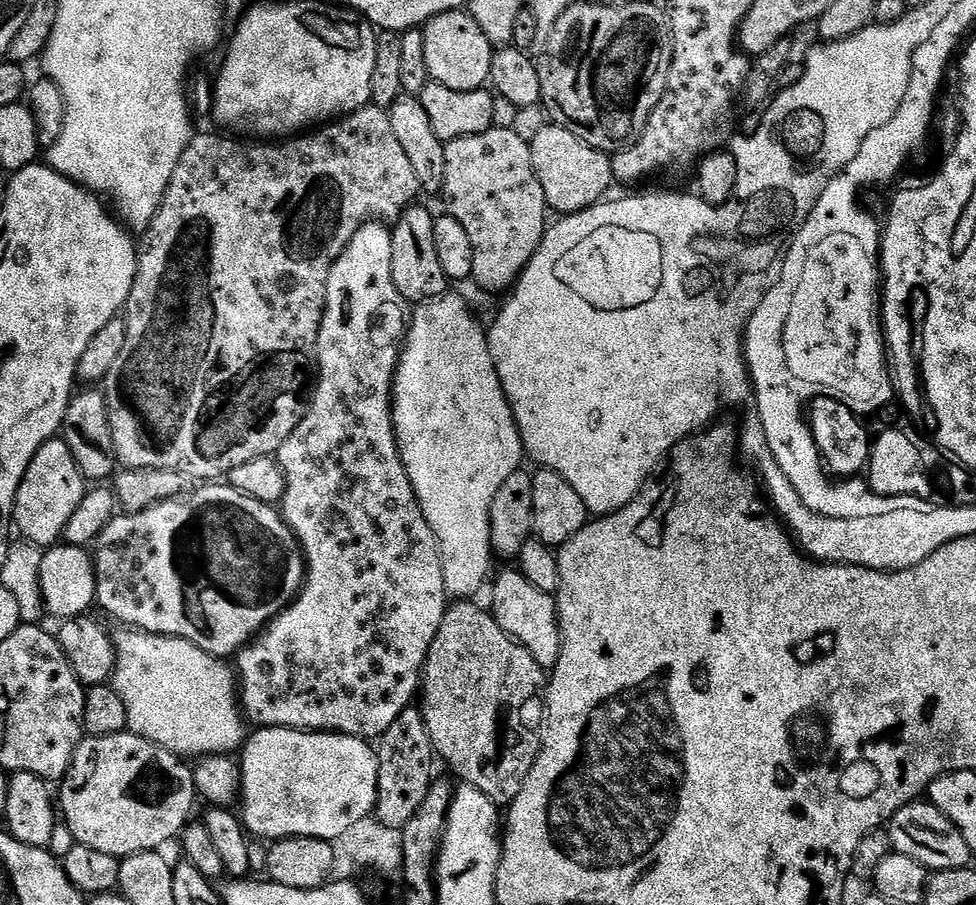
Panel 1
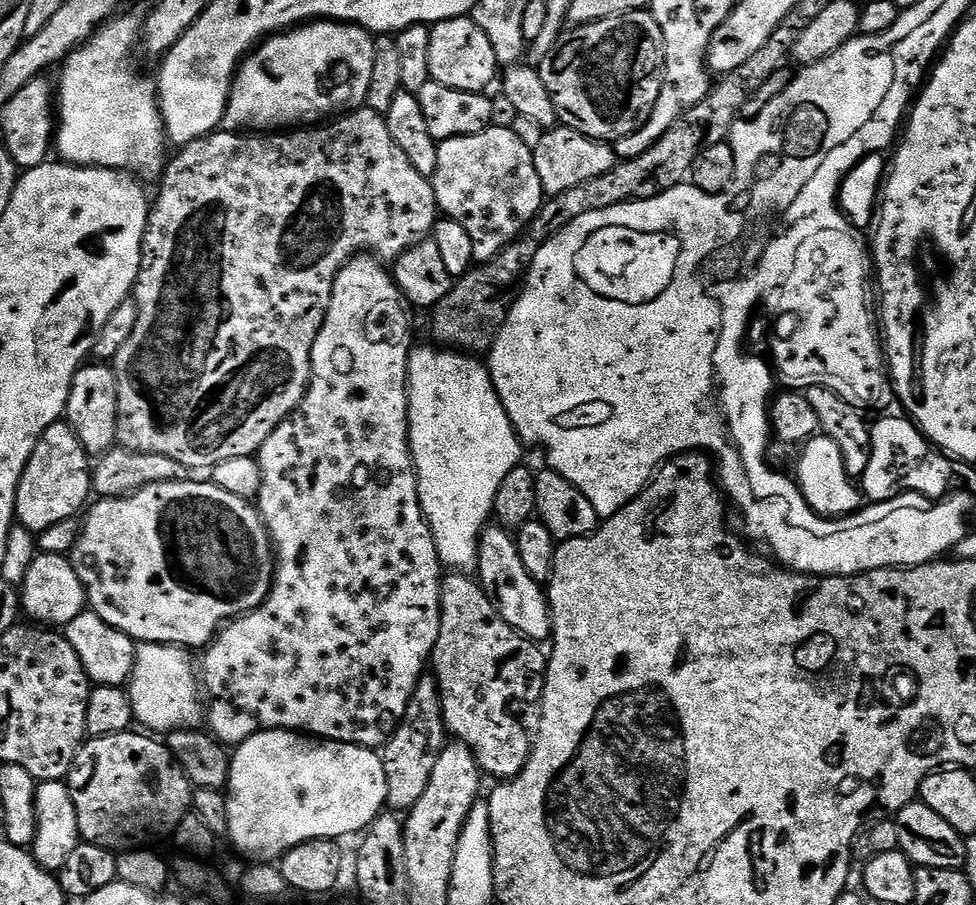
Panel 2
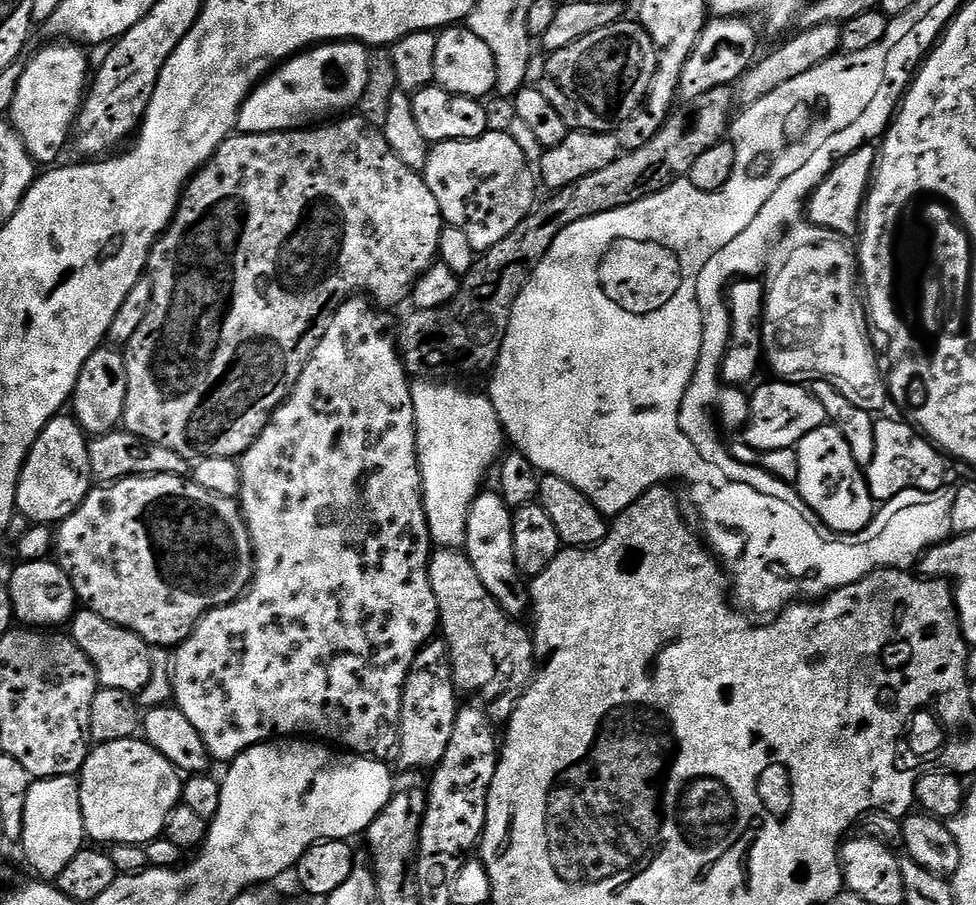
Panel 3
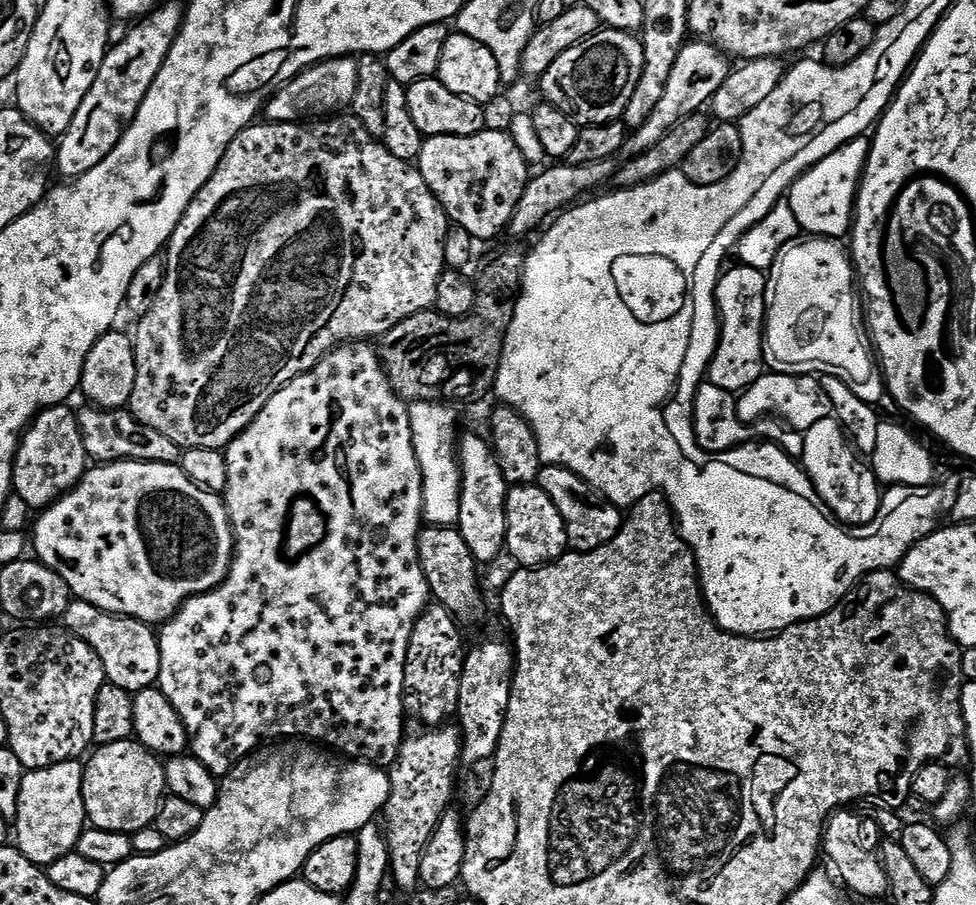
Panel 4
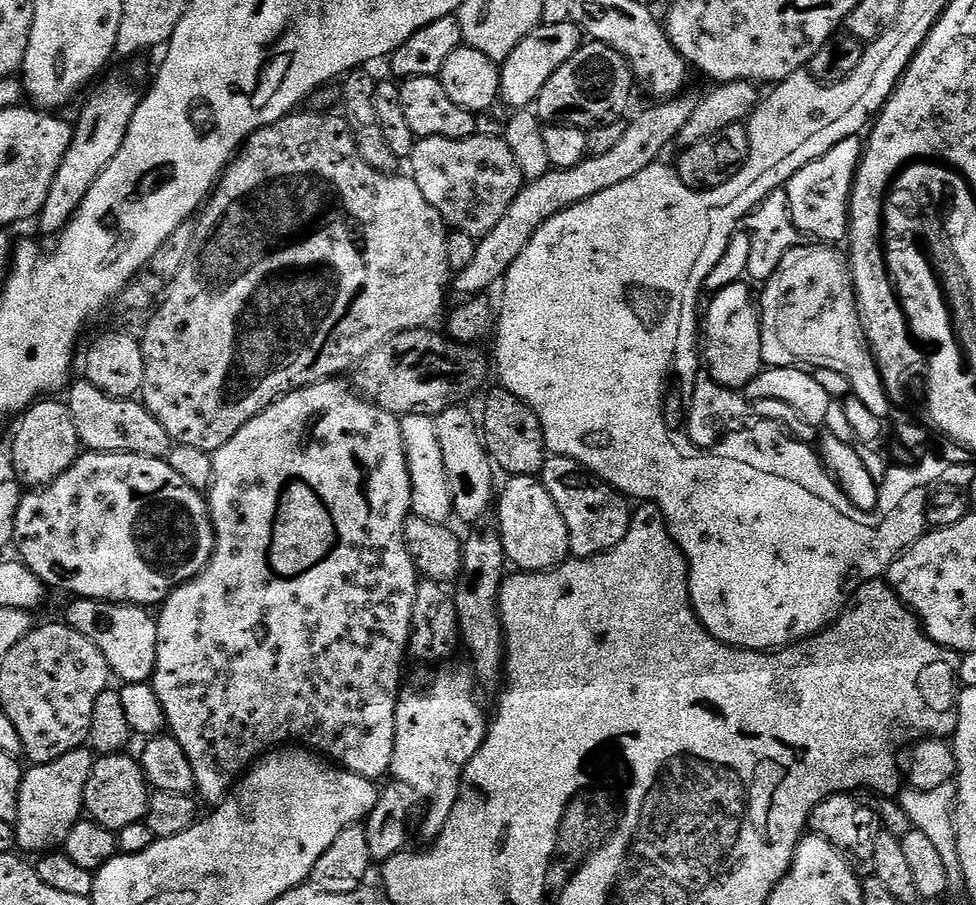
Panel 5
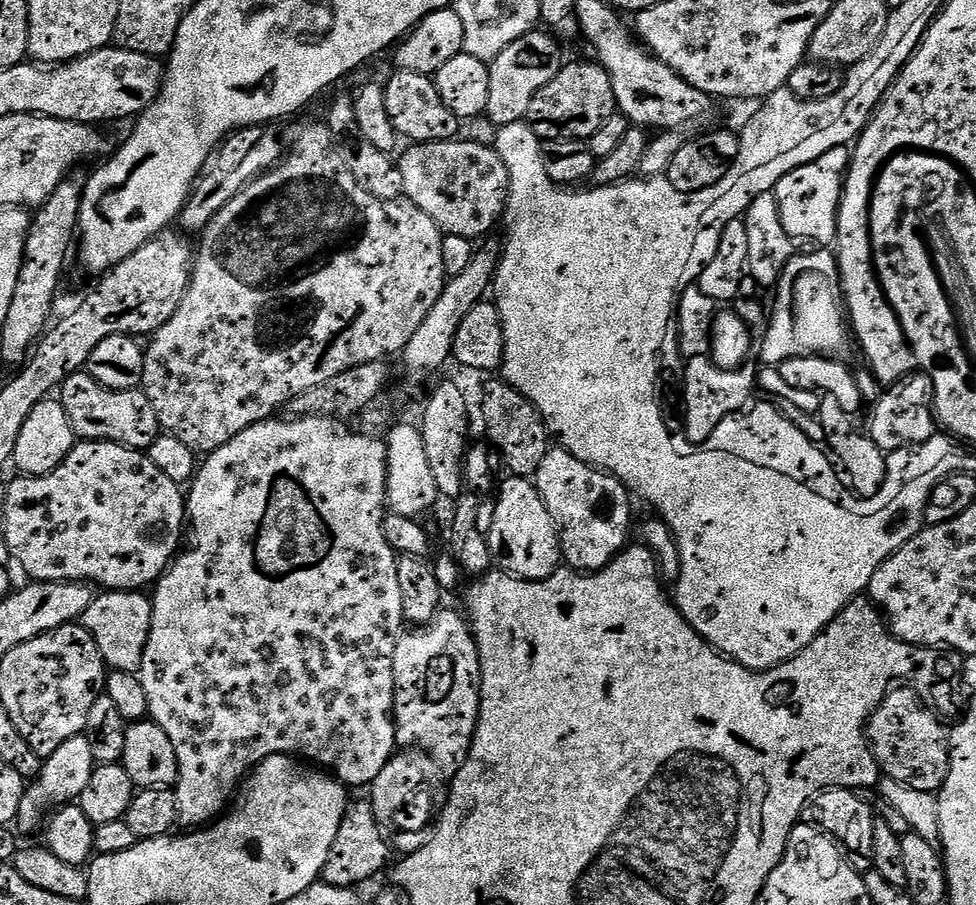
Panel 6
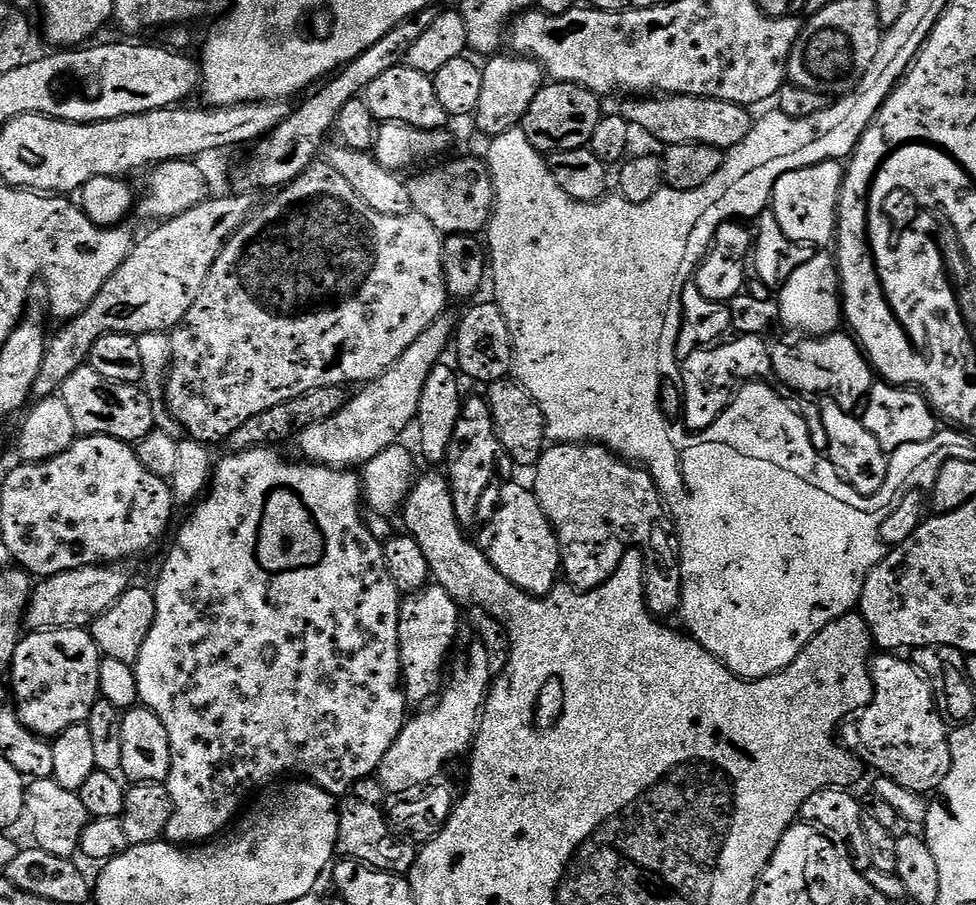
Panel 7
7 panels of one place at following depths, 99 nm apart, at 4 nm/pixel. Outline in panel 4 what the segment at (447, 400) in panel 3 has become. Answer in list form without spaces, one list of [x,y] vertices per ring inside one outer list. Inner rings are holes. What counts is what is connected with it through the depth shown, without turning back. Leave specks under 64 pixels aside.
[[[416,402],[409,407],[410,426],[414,438],[414,450],[418,458],[418,466],[422,470],[424,520],[438,528],[450,528],[458,525],[460,509],[460,466],[456,455],[456,414],[453,407],[440,402]]]

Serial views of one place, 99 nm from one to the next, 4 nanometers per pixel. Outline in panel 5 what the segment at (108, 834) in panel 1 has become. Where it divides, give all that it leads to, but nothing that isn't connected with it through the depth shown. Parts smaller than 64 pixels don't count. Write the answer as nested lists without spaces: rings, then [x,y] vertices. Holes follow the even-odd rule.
[[[128,755],[99,757],[93,763],[84,791],[84,812],[96,823],[117,834],[126,826],[141,823],[148,813],[149,782],[140,768],[139,759],[135,755]]]

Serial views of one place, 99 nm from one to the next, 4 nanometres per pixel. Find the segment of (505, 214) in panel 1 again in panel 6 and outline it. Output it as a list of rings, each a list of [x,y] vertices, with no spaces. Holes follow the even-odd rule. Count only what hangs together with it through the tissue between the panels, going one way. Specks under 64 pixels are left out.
[[[457,138],[455,140],[439,140],[433,144],[412,144],[404,152],[404,157],[399,157],[398,167],[402,174],[402,182],[404,183],[404,196],[414,206],[418,206],[418,210],[422,210],[426,214],[430,214],[430,218],[434,218],[434,222],[440,228],[440,231],[445,236],[457,236],[458,238],[466,238],[473,242],[479,241],[479,236],[484,236],[496,223],[501,223],[502,217],[505,215],[508,207],[508,171],[506,170],[506,163],[502,160],[496,152],[495,147],[487,148],[481,144],[470,142],[467,138]]]

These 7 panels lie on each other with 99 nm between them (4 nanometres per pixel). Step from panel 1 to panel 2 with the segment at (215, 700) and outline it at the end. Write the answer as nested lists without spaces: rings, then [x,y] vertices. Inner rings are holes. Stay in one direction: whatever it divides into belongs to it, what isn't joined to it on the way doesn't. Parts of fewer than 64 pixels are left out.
[[[140,644],[132,679],[126,691],[136,715],[135,723],[152,734],[196,730],[202,724],[202,688],[185,649],[175,644]]]

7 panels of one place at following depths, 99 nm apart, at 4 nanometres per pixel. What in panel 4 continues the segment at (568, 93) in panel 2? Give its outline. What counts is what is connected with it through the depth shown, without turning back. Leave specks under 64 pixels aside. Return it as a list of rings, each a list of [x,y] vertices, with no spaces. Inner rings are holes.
[[[604,28],[578,42],[578,46],[570,46],[570,50],[566,50],[566,54],[562,54],[562,58],[558,58],[558,62],[554,62],[554,66],[550,66],[550,70],[539,77],[538,88],[547,103],[562,110],[562,114],[578,125],[610,124],[623,117],[630,97],[634,95],[634,86],[638,86],[638,78],[642,78],[643,65],[644,45],[639,35],[620,32],[616,28]]]

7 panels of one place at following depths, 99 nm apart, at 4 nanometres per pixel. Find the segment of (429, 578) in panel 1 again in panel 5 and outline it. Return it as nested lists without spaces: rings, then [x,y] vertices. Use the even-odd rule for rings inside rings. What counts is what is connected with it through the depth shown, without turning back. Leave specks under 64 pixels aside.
[[[347,379],[323,380],[305,388],[293,388],[291,392],[275,400],[269,408],[259,412],[250,422],[246,422],[246,426],[242,426],[242,430],[238,430],[238,434],[234,434],[234,438],[230,438],[230,442],[226,442],[216,452],[213,452],[212,461],[214,462],[214,478],[206,493],[206,499],[208,501],[208,515],[212,517],[212,529],[216,532],[215,548],[212,551],[208,567],[200,571],[193,580],[187,580],[182,587],[174,589],[159,609],[156,621],[158,626],[158,654],[156,655],[156,669],[150,681],[154,694],[158,694],[158,702],[162,702],[162,710],[168,719],[167,731],[178,742],[178,746],[182,746],[182,750],[186,750],[186,758],[190,758],[190,770],[194,770],[194,782],[196,783],[196,792],[199,799],[201,801],[204,799],[209,804],[208,806],[220,804],[253,761],[277,746],[291,744],[315,750],[321,757],[335,762],[339,767],[346,769],[347,772],[353,772],[373,782],[380,782],[383,776],[387,777],[389,775],[392,759],[394,758],[396,703],[400,697],[402,687],[400,667],[403,666],[404,660],[406,661],[414,594],[418,583],[418,573],[410,554],[406,550],[406,542],[404,541],[404,524],[412,511],[412,479],[408,473],[408,459],[404,454],[404,439],[400,430],[400,420],[390,415],[386,410],[382,410],[376,404],[369,404],[363,396],[354,391]]]

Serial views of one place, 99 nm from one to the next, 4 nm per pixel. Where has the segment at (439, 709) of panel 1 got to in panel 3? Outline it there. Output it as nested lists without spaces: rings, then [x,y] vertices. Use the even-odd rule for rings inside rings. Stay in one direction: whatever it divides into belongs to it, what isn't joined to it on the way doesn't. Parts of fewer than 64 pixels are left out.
[[[437,547],[428,569],[430,590],[434,590],[440,611],[438,628],[448,646],[457,689],[461,693],[480,692],[493,721],[511,720],[516,703],[536,675],[538,661],[533,633],[529,629],[527,632],[519,619],[500,609],[490,590],[482,586],[482,578],[478,578],[470,558],[460,548]]]

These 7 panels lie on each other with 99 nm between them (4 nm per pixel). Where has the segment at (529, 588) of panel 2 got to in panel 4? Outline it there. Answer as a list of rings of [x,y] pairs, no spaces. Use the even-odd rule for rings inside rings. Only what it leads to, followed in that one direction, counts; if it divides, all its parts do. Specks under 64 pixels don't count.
[[[468,432],[458,440],[458,463],[460,466],[460,509],[458,527],[470,554],[474,554],[477,565],[484,566],[496,560],[506,548],[506,498],[510,485],[502,478],[491,443]]]

